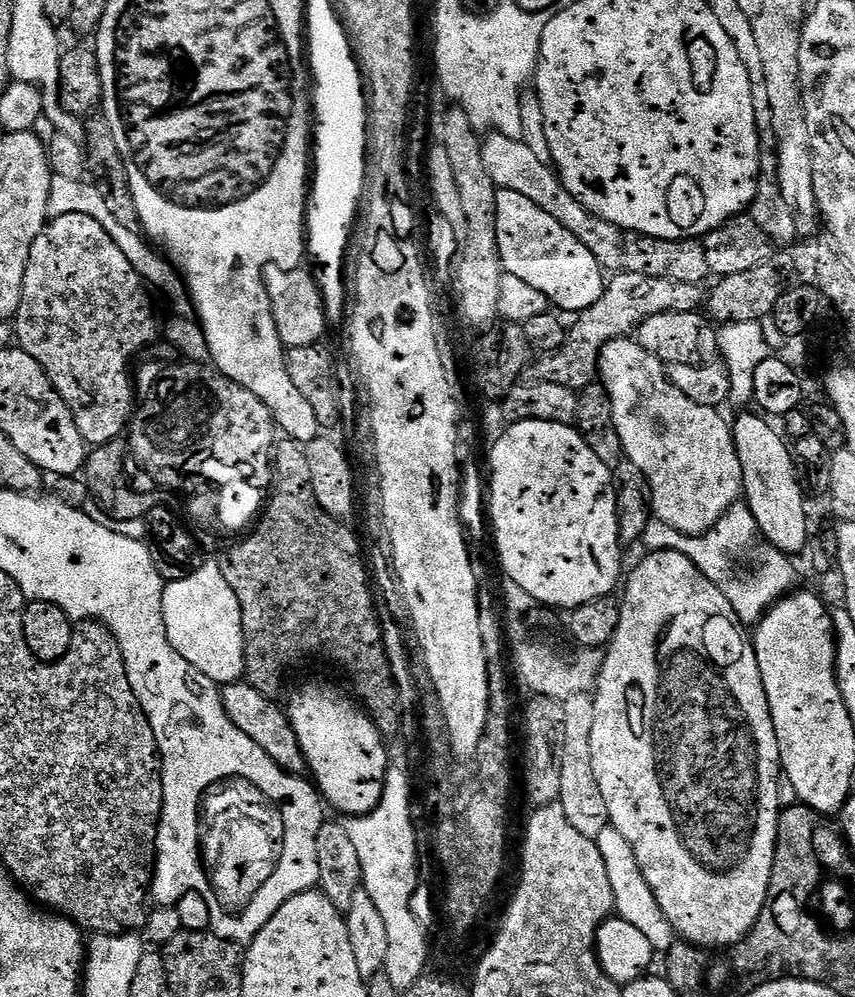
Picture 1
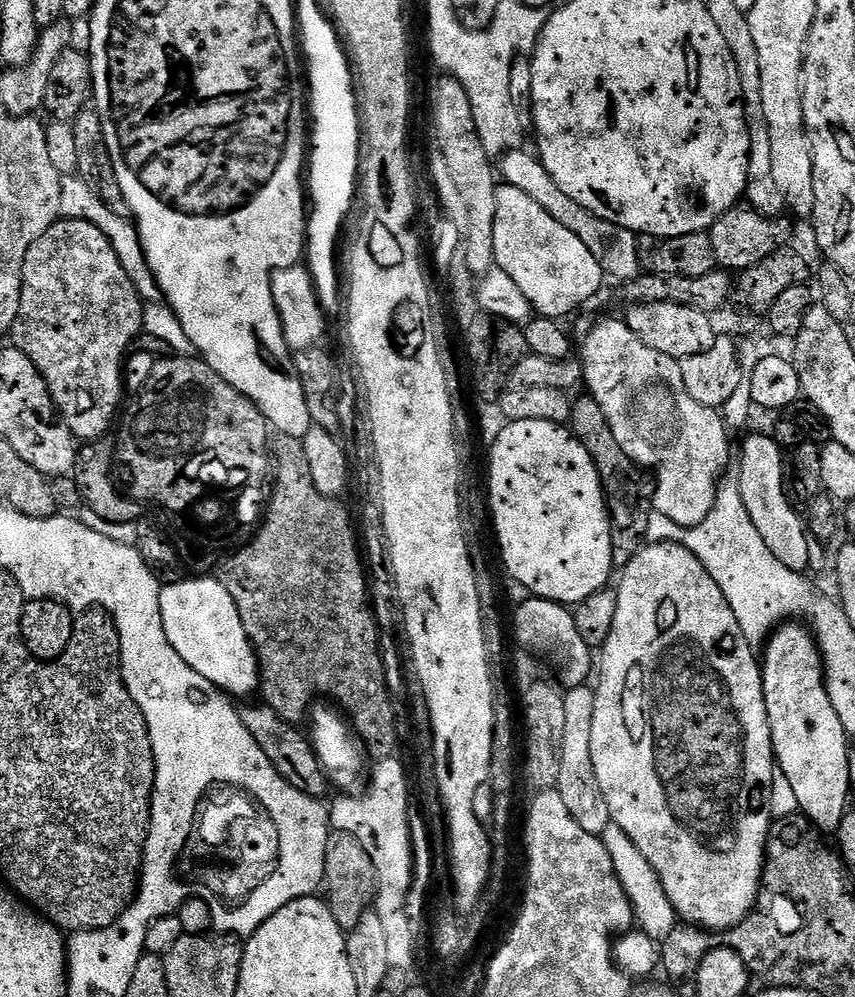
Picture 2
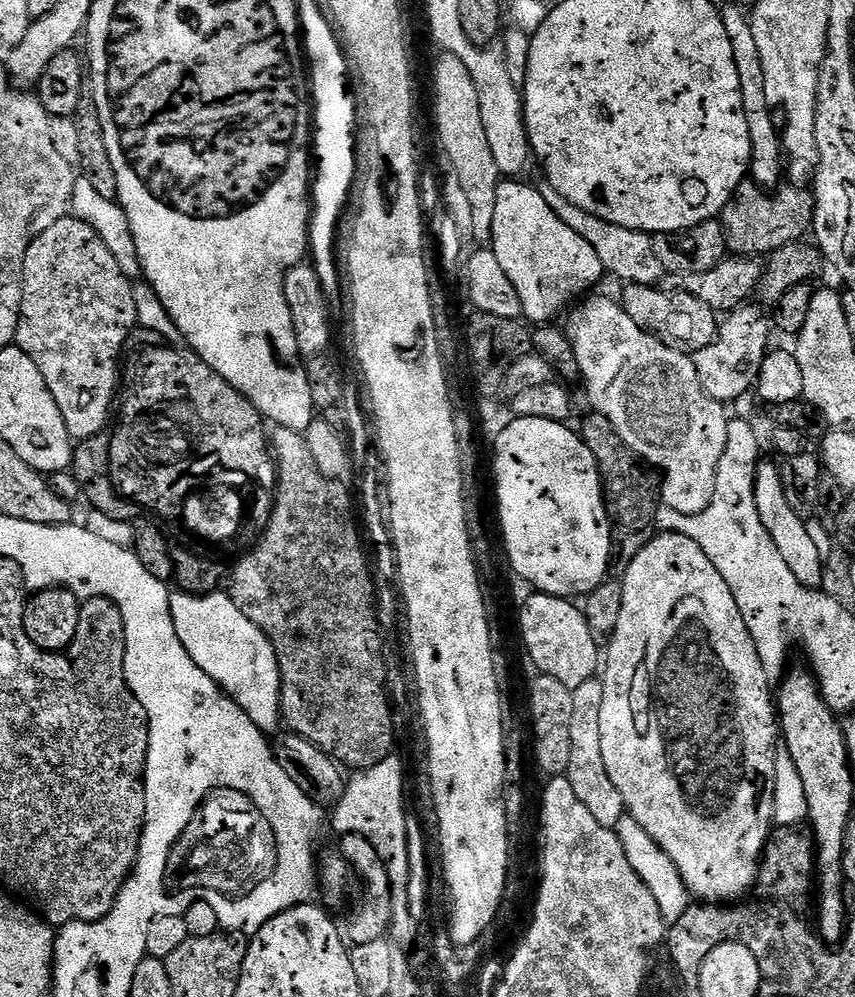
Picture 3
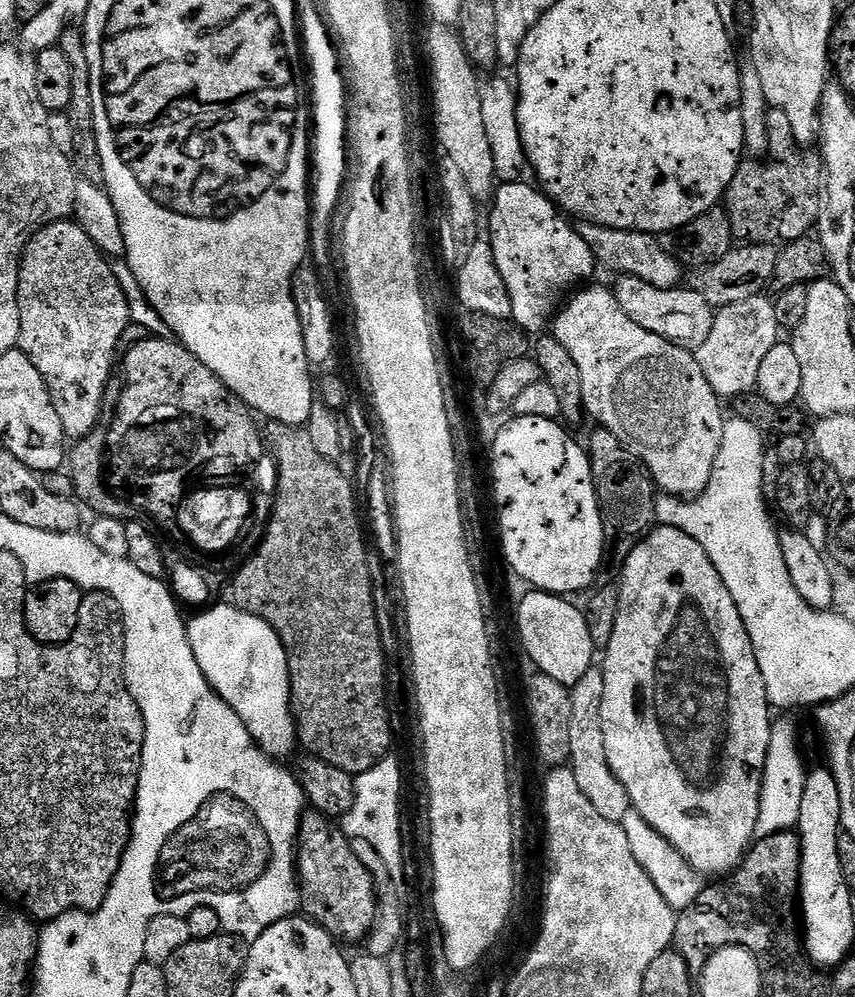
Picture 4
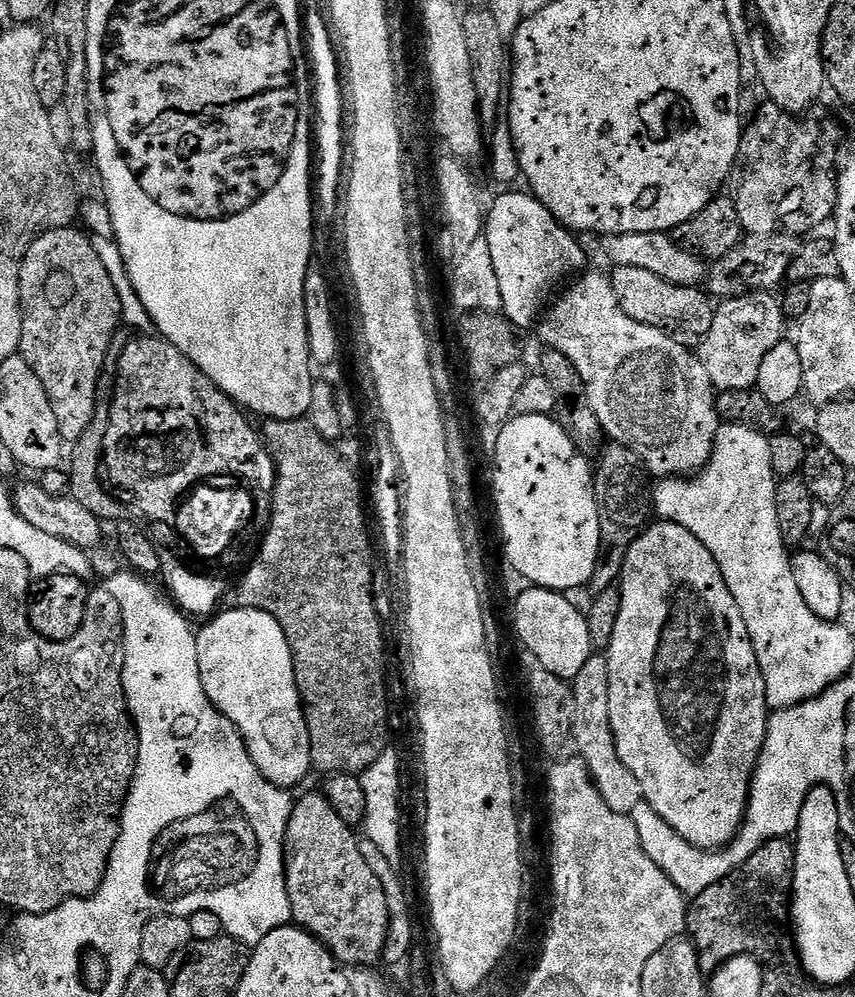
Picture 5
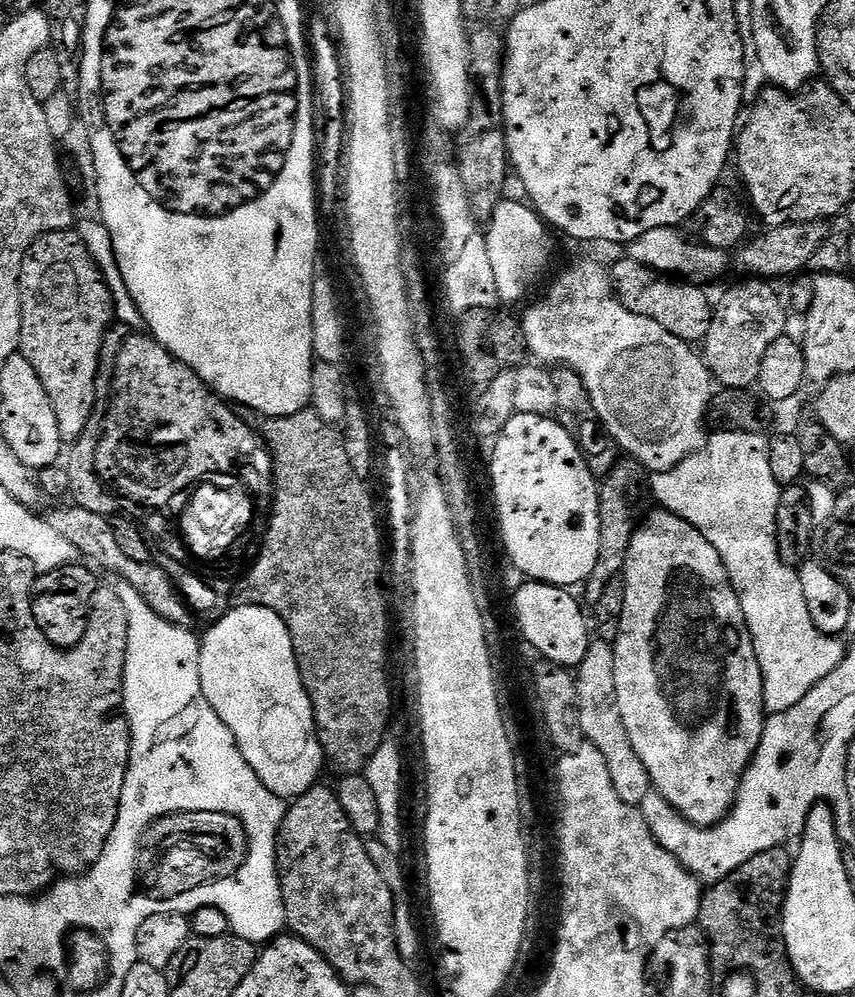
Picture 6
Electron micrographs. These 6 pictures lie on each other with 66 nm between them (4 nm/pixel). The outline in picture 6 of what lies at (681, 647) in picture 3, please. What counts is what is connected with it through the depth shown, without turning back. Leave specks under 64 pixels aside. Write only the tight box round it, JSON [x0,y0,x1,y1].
[614,510,766,828]

